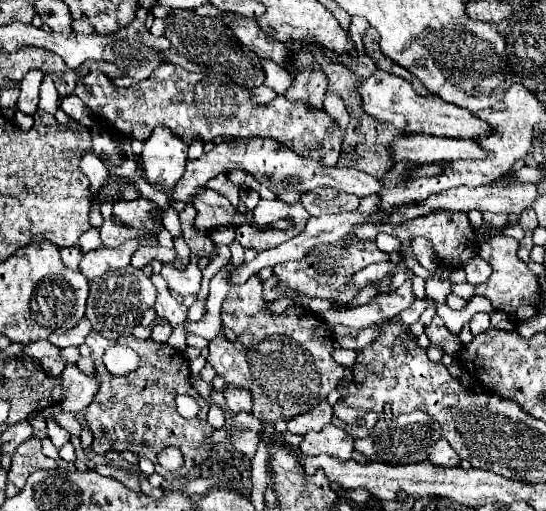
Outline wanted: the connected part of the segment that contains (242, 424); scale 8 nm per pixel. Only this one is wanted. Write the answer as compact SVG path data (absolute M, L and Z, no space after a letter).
M237 413L231 421L231 443L233 449L245 457L253 457L255 449L263 437L263 423L251 413Z

